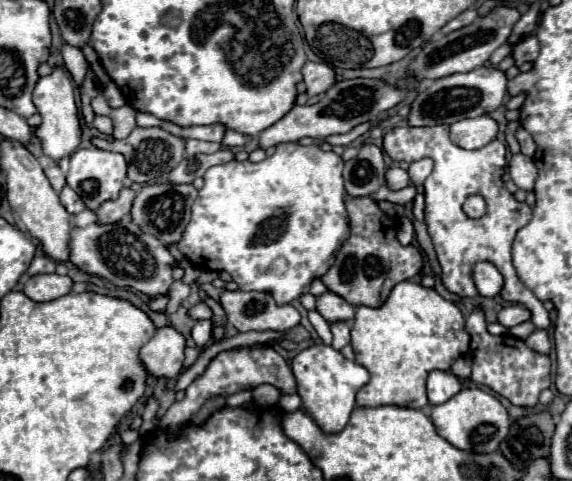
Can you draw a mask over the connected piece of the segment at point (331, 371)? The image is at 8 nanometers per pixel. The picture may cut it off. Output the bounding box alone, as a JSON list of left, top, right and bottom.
[293,344,369,434]

